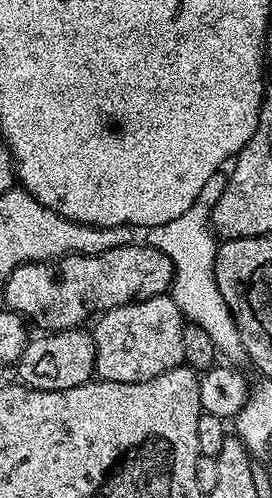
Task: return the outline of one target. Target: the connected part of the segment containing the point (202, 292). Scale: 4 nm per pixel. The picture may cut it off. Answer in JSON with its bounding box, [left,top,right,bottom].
[147,170,246,364]

